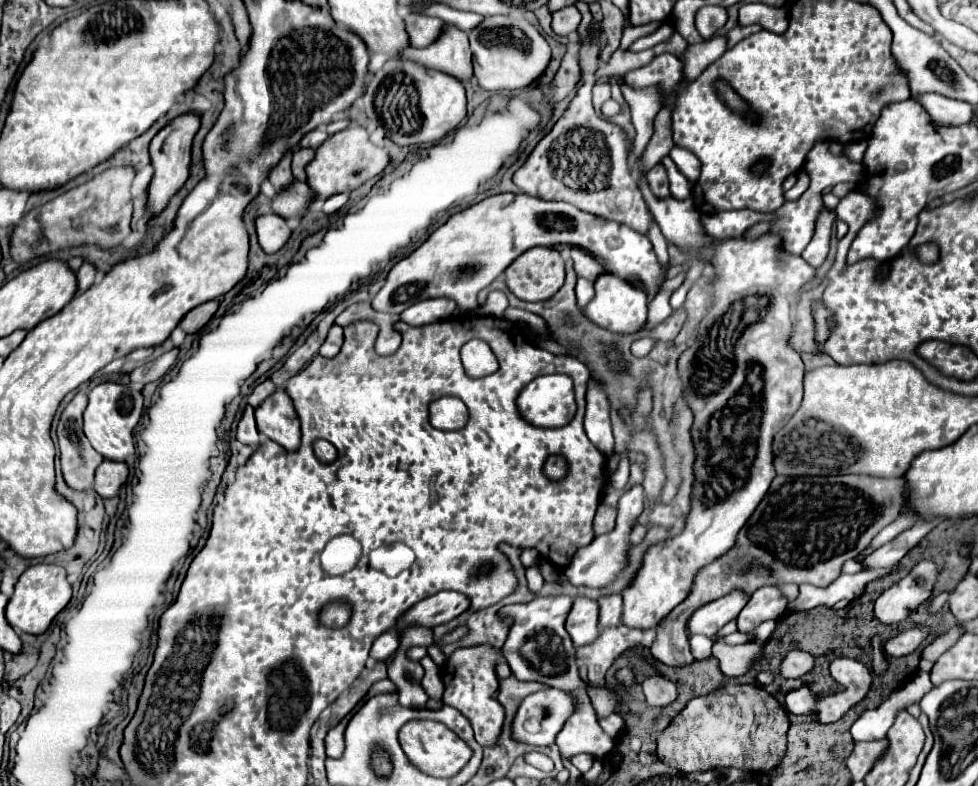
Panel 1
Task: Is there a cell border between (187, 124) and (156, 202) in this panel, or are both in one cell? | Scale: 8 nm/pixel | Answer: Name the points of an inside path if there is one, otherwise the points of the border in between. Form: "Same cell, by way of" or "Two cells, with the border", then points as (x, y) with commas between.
Same cell, by way of (174, 150), (160, 193)

